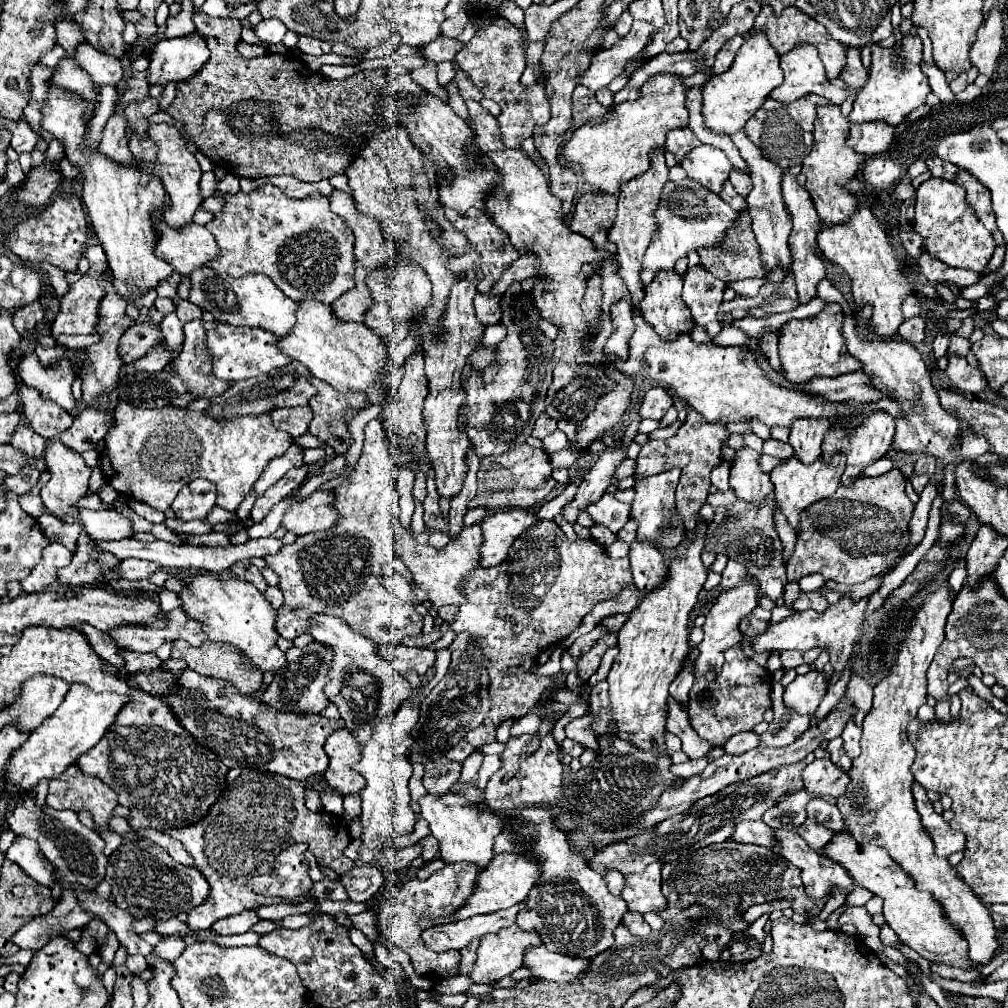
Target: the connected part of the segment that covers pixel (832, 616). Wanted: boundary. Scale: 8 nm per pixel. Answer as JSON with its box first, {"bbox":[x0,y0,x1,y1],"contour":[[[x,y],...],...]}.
{"bbox":[749,597,867,675],"contour":[[[841,597],[841,601],[837,605],[829,605],[827,611],[817,613],[813,609],[809,611],[801,611],[795,613],[793,617],[769,625],[767,631],[763,631],[761,635],[757,635],[749,645],[755,653],[765,653],[765,651],[787,651],[787,649],[797,649],[797,651],[809,651],[809,649],[827,649],[829,651],[829,661],[835,667],[837,675],[841,675],[845,671],[845,663],[853,651],[853,643],[859,637],[859,627],[861,627],[861,619],[865,615],[867,609],[867,599],[861,599],[859,603],[853,603],[847,597]]]}

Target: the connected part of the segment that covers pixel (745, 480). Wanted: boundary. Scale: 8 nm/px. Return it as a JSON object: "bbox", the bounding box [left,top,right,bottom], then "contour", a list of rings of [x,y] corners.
{"bbox":[731,447,771,505],"contour":[[[743,447],[737,451],[733,467],[731,467],[731,489],[735,491],[735,497],[743,499],[745,503],[757,505],[765,501],[771,493],[771,481],[767,473],[761,473],[759,469],[759,453]]]}

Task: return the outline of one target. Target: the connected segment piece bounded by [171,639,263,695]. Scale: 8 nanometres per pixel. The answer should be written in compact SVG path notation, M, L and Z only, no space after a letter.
M187 641L173 643L173 659L183 659L187 667L203 677L217 677L225 679L241 695L251 695L261 689L263 673L261 671L247 671L239 663L239 655L229 647L215 647L215 643L203 643L199 647L191 647Z

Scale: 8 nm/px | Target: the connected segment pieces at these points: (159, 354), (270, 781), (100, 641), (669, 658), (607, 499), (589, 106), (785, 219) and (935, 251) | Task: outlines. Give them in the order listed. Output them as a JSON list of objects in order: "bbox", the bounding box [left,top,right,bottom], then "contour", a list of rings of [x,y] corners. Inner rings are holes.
[{"bbox":[133,345,171,371],"contour":[[[159,345],[155,351],[151,351],[151,355],[143,357],[141,361],[135,361],[133,367],[139,367],[143,371],[159,371],[169,363],[169,359],[171,359],[171,353],[165,351],[163,345]]]},{"bbox":[167,767,355,931],"contour":[[[235,767],[227,773],[227,787],[219,797],[219,803],[209,811],[209,815],[191,827],[171,829],[167,835],[179,839],[185,849],[193,855],[197,869],[205,875],[211,885],[211,895],[203,905],[189,913],[187,925],[191,931],[211,929],[211,925],[229,915],[255,909],[259,905],[283,903],[281,899],[269,899],[247,891],[243,883],[251,875],[261,875],[271,871],[275,855],[289,847],[291,843],[305,841],[308,849],[319,859],[321,865],[343,875],[355,863],[343,855],[343,849],[349,845],[349,827],[343,819],[343,835],[339,833],[339,819],[321,811],[311,813],[305,807],[305,787],[301,781],[287,779],[283,775],[267,775],[263,771]],[[339,845],[337,849],[333,849]]]},{"bbox":[81,623,124,668],"contour":[[[81,623],[82,631],[87,636],[94,651],[108,663],[122,668],[124,667],[124,660],[118,656],[118,649],[113,640],[105,632],[91,627],[86,623]]]},{"bbox":[591,521,707,755],"contour":[[[699,521],[697,529],[693,531],[695,537],[689,539],[689,551],[687,557],[683,559],[675,559],[673,565],[669,567],[669,579],[655,591],[647,593],[643,597],[643,601],[635,607],[635,611],[629,615],[627,623],[621,627],[619,631],[619,655],[613,661],[613,667],[609,671],[609,709],[601,709],[599,715],[593,715],[593,723],[591,729],[595,733],[595,737],[599,739],[601,735],[611,733],[611,723],[615,723],[615,731],[621,739],[631,741],[635,747],[645,749],[645,751],[655,751],[655,755],[659,755],[657,749],[665,747],[665,719],[667,719],[667,699],[669,699],[669,685],[677,675],[677,669],[683,661],[683,657],[689,655],[689,611],[695,607],[697,603],[697,595],[707,579],[707,567],[701,561],[701,551],[703,551],[703,531],[705,525]]]},{"bbox":[587,493,629,535],"contour":[[[605,493],[599,503],[593,503],[591,509],[587,509],[587,513],[593,517],[595,523],[605,525],[609,531],[613,531],[615,535],[621,531],[621,527],[627,523],[629,519],[629,505],[617,501],[611,493]]]},{"bbox":[573,87,607,125],"contour":[[[577,87],[573,91],[573,121],[575,125],[583,125],[593,119],[603,119],[607,115],[607,109],[597,103],[593,91],[587,91],[585,87]]]},{"bbox":[731,131,791,277],"contour":[[[739,131],[739,135],[731,135],[733,143],[737,145],[737,149],[741,151],[741,157],[749,163],[751,169],[751,181],[753,181],[753,191],[747,195],[749,201],[749,215],[753,219],[753,233],[757,237],[757,243],[761,247],[761,263],[765,269],[765,277],[769,277],[769,273],[773,269],[781,269],[787,275],[791,275],[791,253],[789,253],[789,233],[791,233],[791,215],[783,203],[783,193],[781,193],[781,177],[783,177],[783,169],[777,167],[775,163],[771,163],[769,159],[763,159],[759,147],[755,147],[745,131]]]},{"bbox":[913,177,995,273],"contour":[[[931,177],[917,189],[915,211],[917,213],[913,229],[923,235],[925,247],[931,255],[941,259],[949,267],[963,267],[975,273],[981,273],[985,269],[995,251],[995,243],[991,233],[979,223],[979,219],[975,219],[973,211],[967,207],[963,187],[951,181]]]}]

